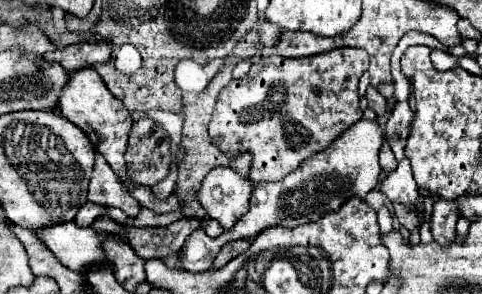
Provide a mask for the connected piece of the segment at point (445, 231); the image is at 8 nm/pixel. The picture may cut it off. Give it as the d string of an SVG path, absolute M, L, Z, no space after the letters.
M438 199L434 203L432 235L440 245L448 245L454 239L458 217L460 217L460 211L454 199Z

